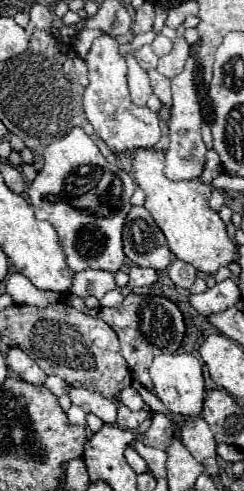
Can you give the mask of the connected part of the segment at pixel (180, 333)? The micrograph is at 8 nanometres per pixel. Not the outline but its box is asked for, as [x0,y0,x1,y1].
[66,294,184,390]

